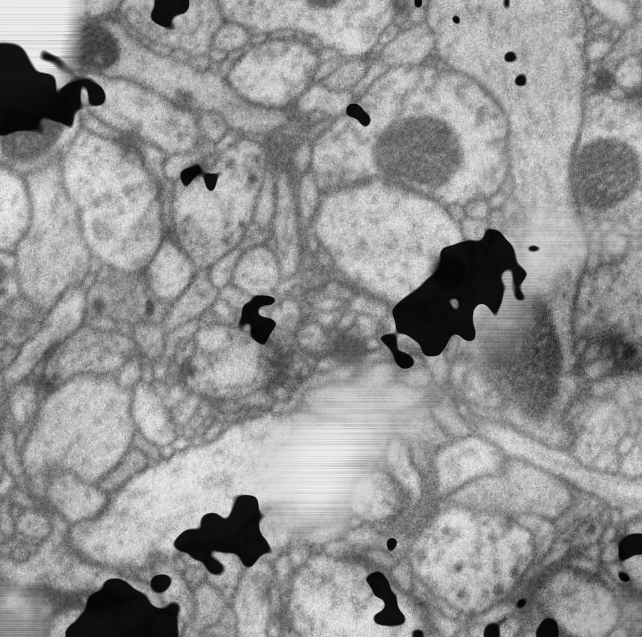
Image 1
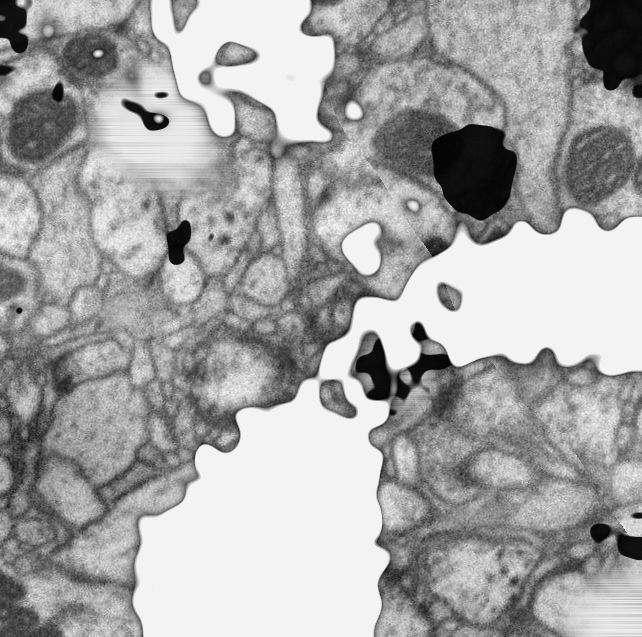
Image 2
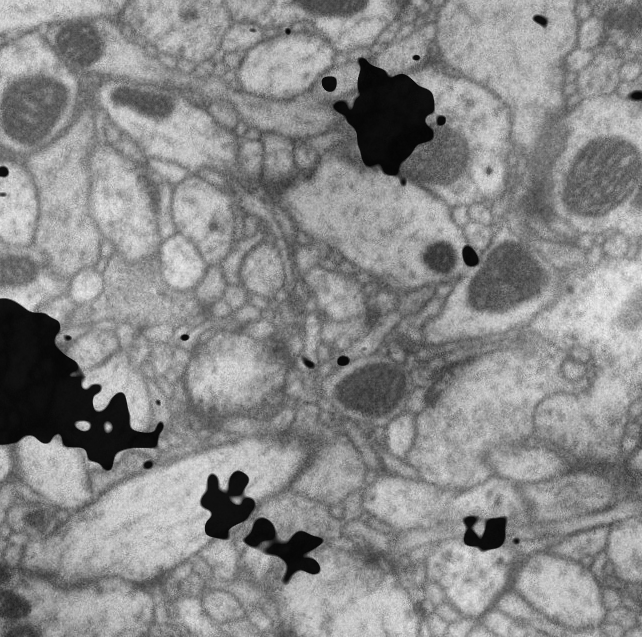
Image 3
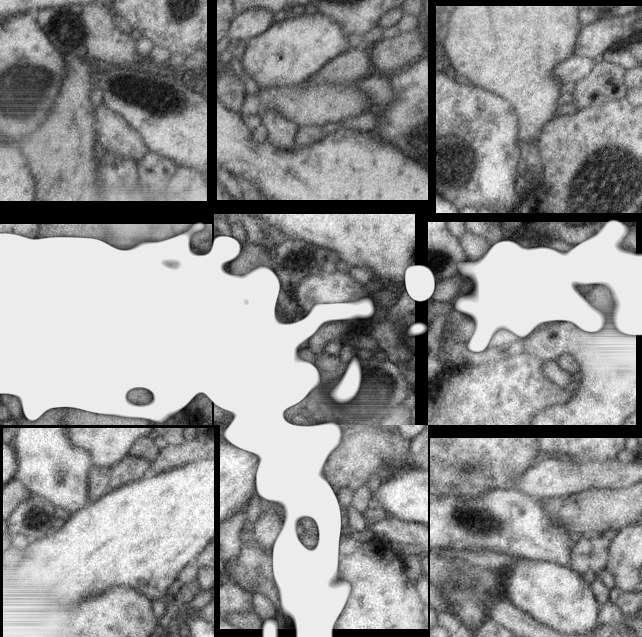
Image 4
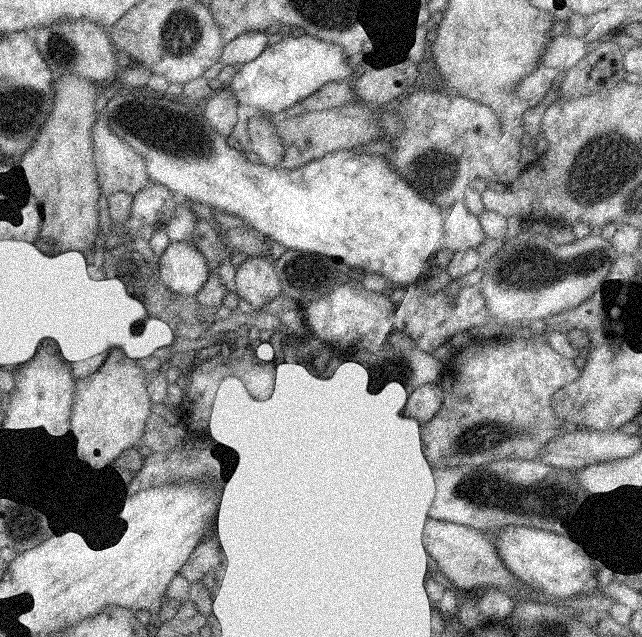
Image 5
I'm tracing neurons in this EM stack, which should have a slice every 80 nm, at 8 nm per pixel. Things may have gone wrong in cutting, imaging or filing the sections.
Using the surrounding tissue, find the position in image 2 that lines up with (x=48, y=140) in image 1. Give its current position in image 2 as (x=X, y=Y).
(x=54, y=150)

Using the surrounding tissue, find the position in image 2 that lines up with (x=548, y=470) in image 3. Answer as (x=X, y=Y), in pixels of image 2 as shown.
(x=554, y=480)

